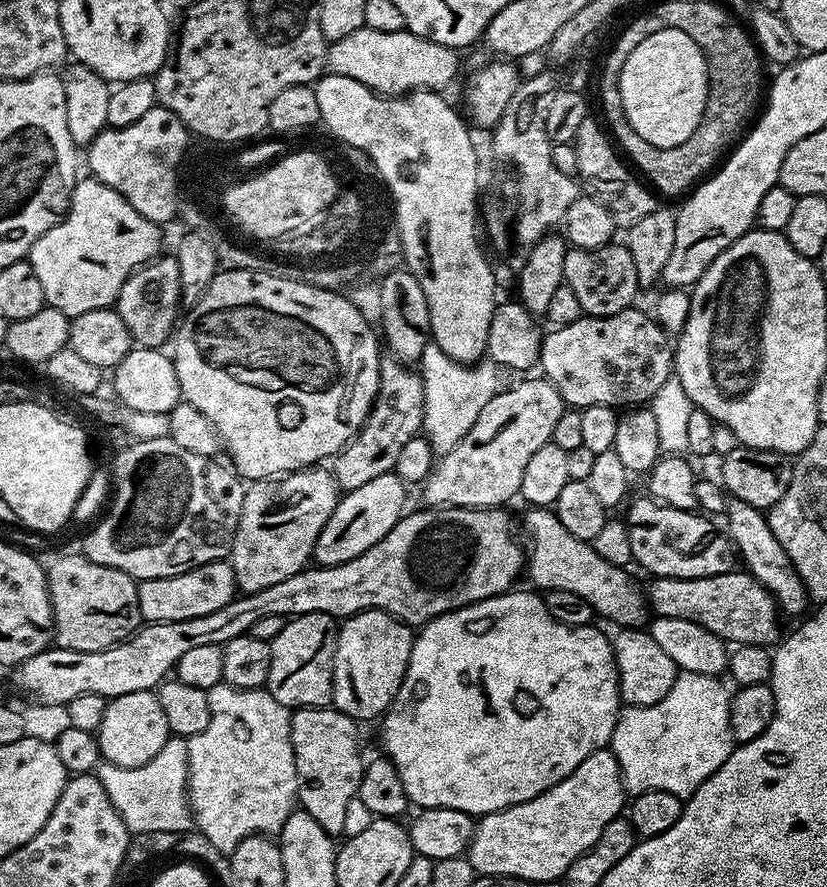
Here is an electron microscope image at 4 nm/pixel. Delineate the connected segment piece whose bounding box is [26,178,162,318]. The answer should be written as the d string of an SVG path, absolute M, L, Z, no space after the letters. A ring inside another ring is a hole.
M95 178L87 179L77 179L76 188L72 191L72 205L68 207L68 212L63 220L59 220L50 230L46 230L46 234L42 234L42 238L38 238L38 242L34 242L34 246L28 251L26 257L28 263L34 266L34 274L38 274L38 282L42 282L42 294L44 295L45 305L49 308L56 308L62 314L69 316L69 318L86 314L86 310L113 307L118 294L122 290L122 286L126 282L126 278L131 276L137 268L157 259L162 252L162 249L160 249L161 225L150 222L145 216L138 214L138 210L134 210L134 206L130 206L130 202L126 202L126 198L122 198L122 194L118 194L113 188L103 184L101 180Z

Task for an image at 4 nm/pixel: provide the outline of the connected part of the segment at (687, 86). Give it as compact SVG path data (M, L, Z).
M664 27L656 34L646 37L642 42L638 42L638 46L634 46L634 50L630 50L630 58L622 62L618 78L622 108L630 126L634 128L638 138L645 139L657 149L679 146L698 129L698 124L702 122L703 111L706 109L707 86L707 60L703 50L688 34L669 27Z

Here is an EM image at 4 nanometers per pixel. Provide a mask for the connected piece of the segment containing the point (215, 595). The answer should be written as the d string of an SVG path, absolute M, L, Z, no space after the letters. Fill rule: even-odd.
M227 559L206 562L201 568L174 574L170 578L142 580L137 583L136 589L140 615L149 624L202 618L202 614L210 614L221 606L226 606L226 602L235 600L238 595L234 570Z

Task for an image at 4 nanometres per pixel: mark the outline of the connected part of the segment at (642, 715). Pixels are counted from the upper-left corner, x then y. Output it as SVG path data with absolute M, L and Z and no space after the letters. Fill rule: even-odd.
M680 672L674 686L670 686L670 694L666 694L662 702L649 708L628 706L621 711L614 726L610 750L616 755L625 793L662 790L666 794L687 798L696 793L698 786L702 786L702 782L706 782L706 778L710 778L710 774L714 774L722 762L726 762L734 741L730 730L730 692L724 689L724 682L715 676Z

